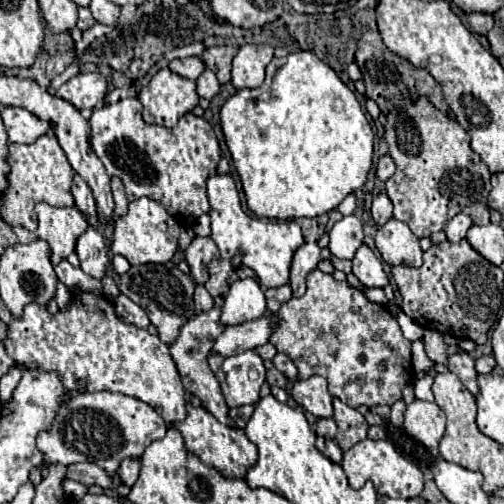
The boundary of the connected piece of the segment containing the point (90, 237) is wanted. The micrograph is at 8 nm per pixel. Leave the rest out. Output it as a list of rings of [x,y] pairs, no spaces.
[[[88,228],[80,238],[76,246],[76,254],[80,258],[80,268],[84,274],[92,278],[104,278],[108,270],[108,248],[102,240],[102,234],[96,228]]]

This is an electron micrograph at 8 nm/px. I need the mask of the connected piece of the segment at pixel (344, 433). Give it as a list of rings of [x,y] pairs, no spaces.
[[[334,398],[334,420],[338,426],[338,446],[342,450],[350,450],[356,442],[366,438],[368,432],[368,422],[364,420],[364,416],[346,406],[344,402],[340,402],[338,398]]]

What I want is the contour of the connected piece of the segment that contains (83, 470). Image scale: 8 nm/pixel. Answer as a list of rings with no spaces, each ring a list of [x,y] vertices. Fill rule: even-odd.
[[[90,462],[68,466],[68,478],[76,480],[76,482],[82,482],[86,486],[98,484],[102,488],[118,488],[122,484],[122,480],[118,476],[110,478],[110,474],[106,474],[106,470],[102,470],[100,466],[94,466]]]

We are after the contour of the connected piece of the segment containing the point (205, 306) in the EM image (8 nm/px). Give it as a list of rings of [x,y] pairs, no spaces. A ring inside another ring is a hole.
[[[196,286],[194,304],[196,304],[196,310],[198,312],[204,312],[204,310],[210,310],[214,306],[214,298],[210,296],[210,292],[204,286]]]

